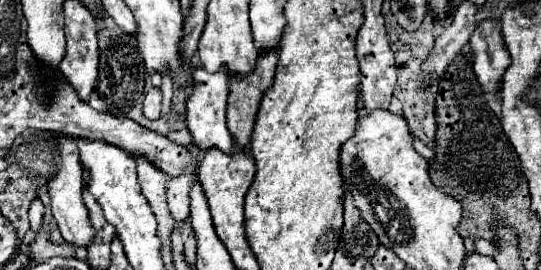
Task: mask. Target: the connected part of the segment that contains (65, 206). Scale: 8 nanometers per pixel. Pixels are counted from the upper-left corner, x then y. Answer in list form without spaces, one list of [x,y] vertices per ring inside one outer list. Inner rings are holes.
[[[60,138],[60,154],[62,154],[62,162],[58,166],[58,174],[56,174],[56,178],[52,178],[48,182],[48,194],[50,194],[50,200],[52,200],[50,202],[52,216],[58,222],[60,234],[66,242],[72,242],[76,246],[86,246],[86,244],[90,244],[90,238],[96,232],[90,226],[88,210],[82,202],[82,166],[80,166],[80,160],[78,160],[78,148],[76,148],[74,140]]]

